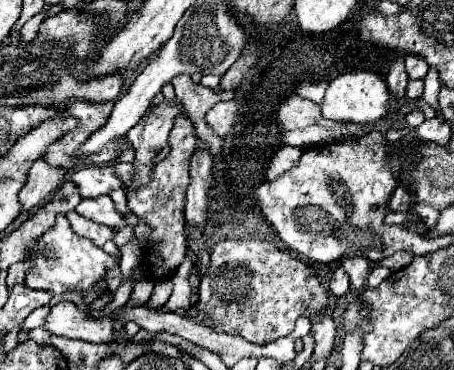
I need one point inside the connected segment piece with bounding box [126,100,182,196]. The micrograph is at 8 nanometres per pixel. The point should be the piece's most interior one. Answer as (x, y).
(148, 137)

